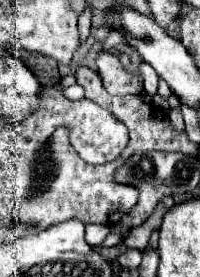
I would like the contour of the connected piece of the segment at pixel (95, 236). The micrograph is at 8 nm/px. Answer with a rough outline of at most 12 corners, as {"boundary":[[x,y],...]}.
{"boundary":[[89,225],[87,243],[103,249],[103,241],[109,235],[107,225]]}

